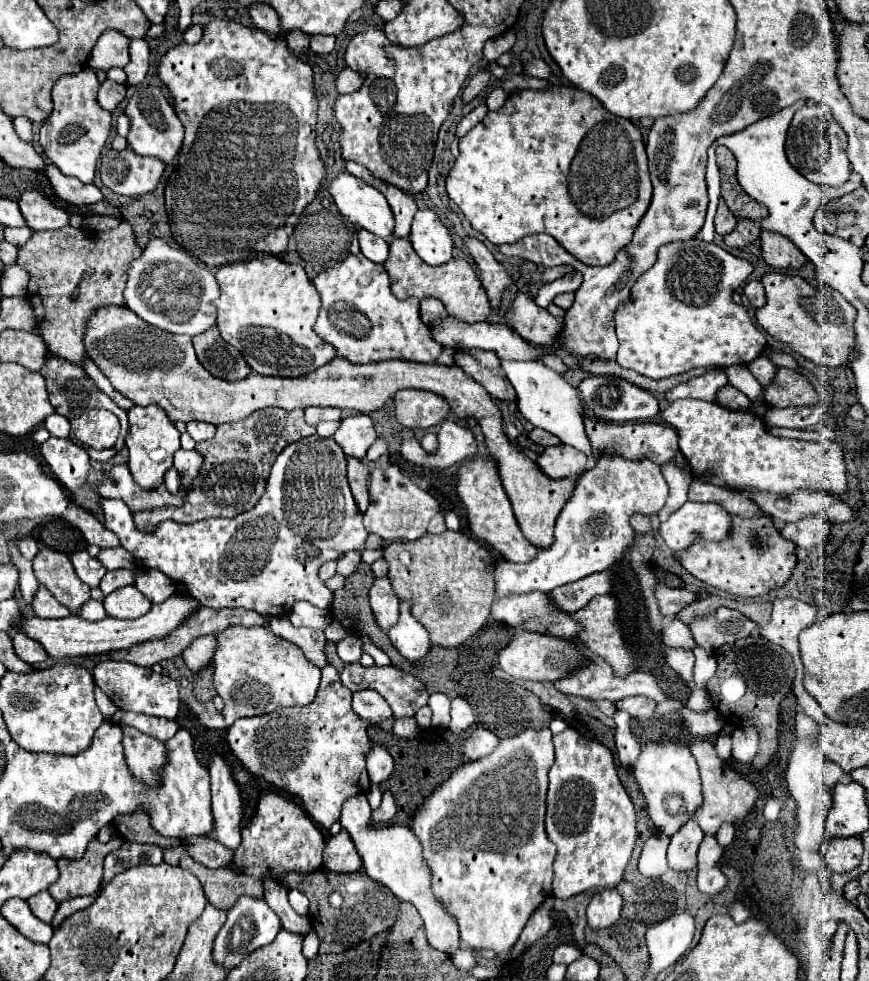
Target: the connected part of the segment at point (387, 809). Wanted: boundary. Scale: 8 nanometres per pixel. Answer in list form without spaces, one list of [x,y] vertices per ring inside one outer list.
[[[385,792],[383,800],[381,800],[381,806],[377,810],[373,810],[371,820],[381,824],[381,822],[389,822],[393,816],[395,816],[395,802],[393,802],[391,792]]]

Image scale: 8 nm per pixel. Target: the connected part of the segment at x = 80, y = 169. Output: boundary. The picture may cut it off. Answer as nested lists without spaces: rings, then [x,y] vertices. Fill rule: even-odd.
[[[85,66],[77,74],[63,74],[53,90],[53,112],[43,122],[39,132],[39,144],[43,148],[43,156],[51,160],[65,176],[75,176],[81,182],[93,182],[97,162],[101,158],[101,150],[105,148],[111,134],[111,112],[103,110],[97,102],[99,80],[93,68]]]

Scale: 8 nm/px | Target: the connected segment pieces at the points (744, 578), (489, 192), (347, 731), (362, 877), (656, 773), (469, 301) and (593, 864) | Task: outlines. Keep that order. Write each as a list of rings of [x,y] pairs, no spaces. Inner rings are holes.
[[[733,516],[733,520],[733,526],[737,526],[737,534],[733,534],[729,542],[697,542],[697,546],[691,546],[685,554],[675,554],[679,562],[695,578],[735,596],[761,596],[769,590],[781,588],[791,578],[797,566],[795,548],[791,546],[791,542],[781,538],[779,530],[775,530],[773,526],[773,520],[767,516]]]
[[[553,86],[549,90],[517,90],[513,94],[509,94],[507,102],[503,108],[489,112],[473,130],[469,130],[461,140],[459,140],[459,158],[455,160],[449,176],[447,176],[447,194],[449,198],[461,208],[461,212],[465,214],[465,218],[469,220],[469,224],[485,234],[485,238],[491,244],[513,244],[517,240],[521,240],[527,234],[537,234],[537,232],[545,232],[549,236],[553,236],[571,256],[575,256],[579,262],[583,264],[593,264],[593,266],[603,266],[613,262],[615,254],[631,240],[635,226],[639,224],[639,220],[643,218],[643,214],[647,212],[647,206],[651,202],[651,180],[649,180],[649,170],[647,170],[647,154],[645,154],[645,144],[643,144],[643,134],[641,130],[627,118],[621,116],[613,116],[611,112],[607,112],[601,102],[597,98],[593,98],[591,94],[579,90],[579,88],[567,88],[567,86]],[[585,158],[585,176],[581,172],[579,176],[579,166],[583,164]],[[569,174],[573,176],[573,188],[569,190]]]
[[[325,666],[321,672],[317,696],[309,706],[239,718],[229,728],[227,742],[251,774],[265,778],[279,790],[295,794],[309,818],[329,830],[339,820],[343,802],[369,790],[365,756],[373,742],[367,736],[369,722],[353,714],[351,692],[341,684],[339,672],[333,666]]]
[[[287,872],[281,876],[281,884],[285,888],[297,888],[309,898],[309,920],[321,938],[321,954],[339,954],[355,946],[357,942],[369,940],[371,936],[391,928],[399,914],[399,900],[391,894],[389,888],[377,884],[367,874],[335,874],[335,872]],[[331,892],[339,892],[343,896],[341,908],[331,908],[327,896]]]
[[[675,742],[645,744],[641,748],[639,760],[633,766],[633,774],[645,796],[649,818],[665,836],[675,834],[687,820],[693,818],[693,814],[703,804],[701,780],[697,778],[699,770],[697,770],[695,758],[689,754],[687,744],[675,744]]]
[[[393,238],[389,244],[389,258],[385,260],[383,266],[391,278],[391,292],[399,300],[405,300],[409,296],[415,296],[419,300],[425,296],[439,298],[445,304],[449,316],[463,320],[463,322],[469,322],[469,324],[487,320],[487,316],[491,312],[487,292],[467,260],[453,258],[441,266],[429,266],[417,256],[409,238]]]
[[[568,726],[553,736],[555,764],[549,770],[545,830],[557,846],[553,896],[571,898],[589,888],[615,888],[633,854],[635,808],[619,782],[611,752]]]

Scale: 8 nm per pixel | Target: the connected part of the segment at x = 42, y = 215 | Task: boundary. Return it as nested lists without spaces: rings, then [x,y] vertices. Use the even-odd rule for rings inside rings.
[[[27,190],[19,198],[19,210],[27,222],[27,226],[37,230],[59,230],[69,224],[69,212],[55,206],[49,196],[41,190]]]

